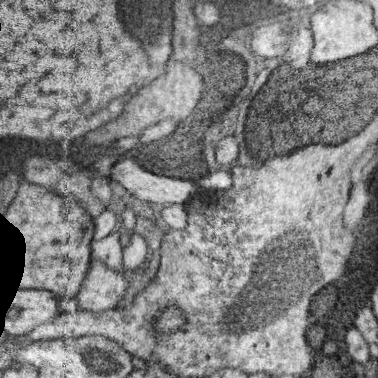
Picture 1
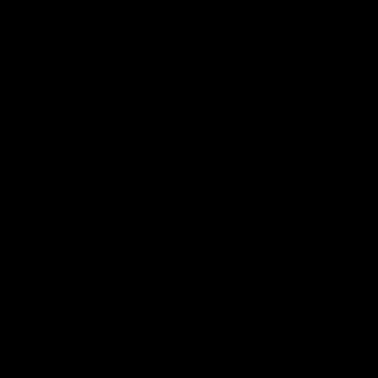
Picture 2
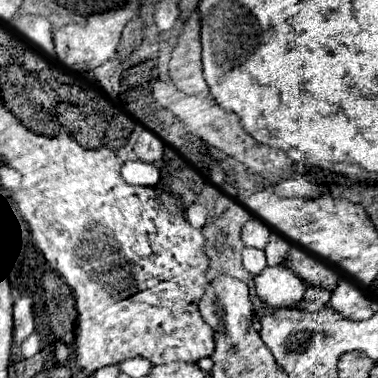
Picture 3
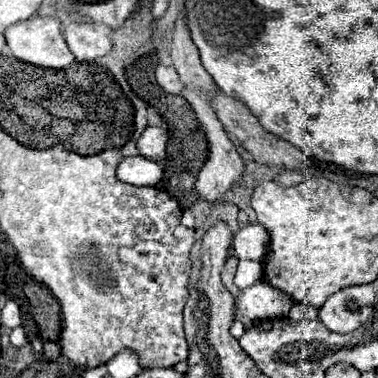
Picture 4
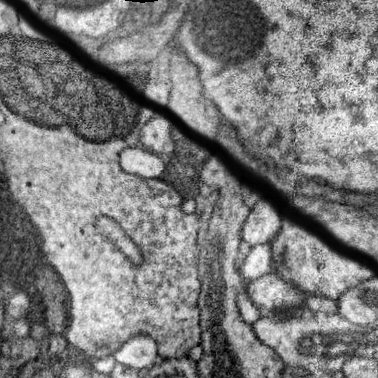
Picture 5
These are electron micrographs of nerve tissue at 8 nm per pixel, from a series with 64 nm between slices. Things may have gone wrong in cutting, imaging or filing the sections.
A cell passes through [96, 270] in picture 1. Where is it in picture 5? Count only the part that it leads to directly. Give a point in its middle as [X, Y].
[270, 292]

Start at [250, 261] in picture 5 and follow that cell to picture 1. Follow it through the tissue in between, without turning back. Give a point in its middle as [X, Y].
[134, 254]

